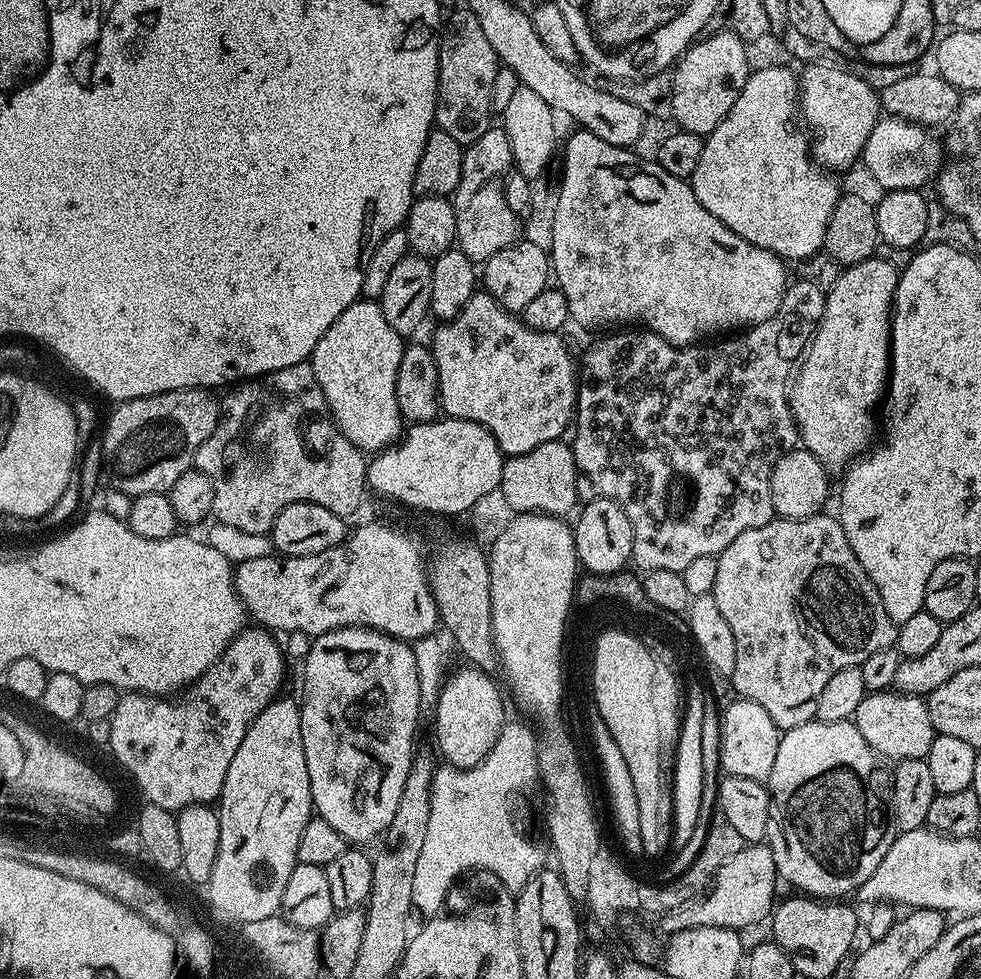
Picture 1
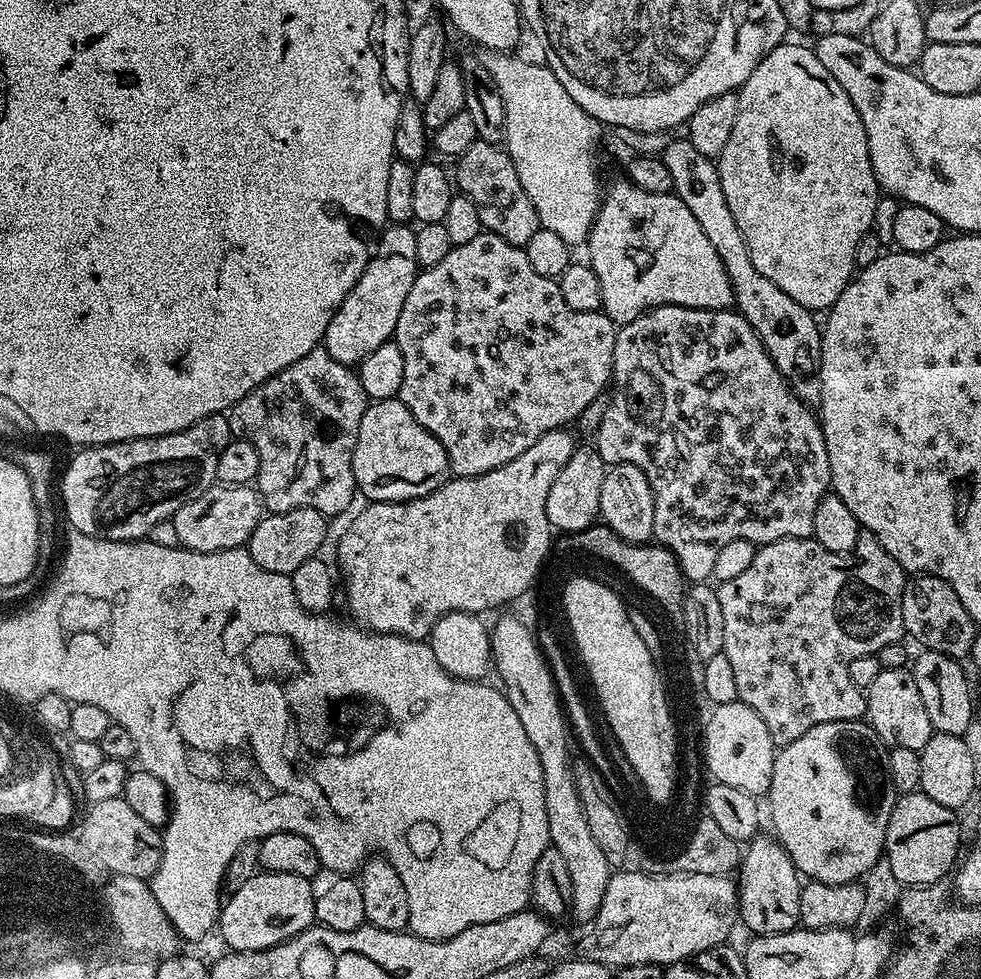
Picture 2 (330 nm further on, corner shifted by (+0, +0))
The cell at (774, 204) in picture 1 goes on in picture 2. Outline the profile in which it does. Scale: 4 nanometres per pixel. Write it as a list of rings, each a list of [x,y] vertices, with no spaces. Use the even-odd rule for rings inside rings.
[[[785,42],[778,45],[758,66],[754,66],[754,74],[746,78],[746,82],[738,90],[740,109],[738,110],[738,122],[734,122],[734,131],[726,142],[726,150],[718,158],[720,181],[722,182],[722,194],[726,194],[726,202],[730,206],[730,214],[734,214],[734,222],[738,222],[738,230],[742,230],[742,238],[746,238],[746,250],[750,250],[750,262],[762,278],[770,278],[778,290],[790,294],[794,302],[813,310],[827,310],[832,303],[846,290],[846,286],[854,278],[856,267],[856,251],[858,242],[868,232],[872,231],[874,222],[874,210],[876,203],[882,195],[882,189],[876,182],[874,166],[870,162],[870,146],[866,142],[866,126],[862,126],[862,118],[858,118],[858,110],[854,110],[854,102],[850,102],[850,94],[838,86],[838,82],[818,62],[815,51],[811,47],[803,48],[800,44]]]

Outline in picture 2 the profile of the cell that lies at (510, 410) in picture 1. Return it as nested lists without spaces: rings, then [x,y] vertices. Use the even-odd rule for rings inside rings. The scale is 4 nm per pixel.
[[[482,230],[478,238],[470,238],[470,242],[453,246],[442,262],[417,271],[414,286],[410,286],[410,294],[406,294],[406,303],[402,305],[402,314],[398,314],[394,337],[398,350],[402,350],[402,386],[398,398],[410,410],[410,414],[418,418],[422,427],[430,430],[430,434],[442,442],[442,450],[446,450],[448,467],[453,477],[481,476],[490,470],[498,470],[498,466],[506,466],[506,462],[530,450],[530,446],[534,446],[542,434],[568,426],[571,420],[578,419],[603,394],[604,387],[609,387],[612,379],[617,331],[617,325],[603,311],[570,310],[562,298],[559,283],[538,274],[538,270],[530,266],[530,258],[526,258],[521,245],[511,244],[506,242],[506,238],[498,238],[498,234]]]

